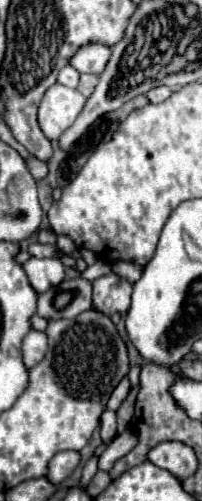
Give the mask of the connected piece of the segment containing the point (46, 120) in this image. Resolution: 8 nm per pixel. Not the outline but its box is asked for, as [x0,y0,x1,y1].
[38,83,86,141]

